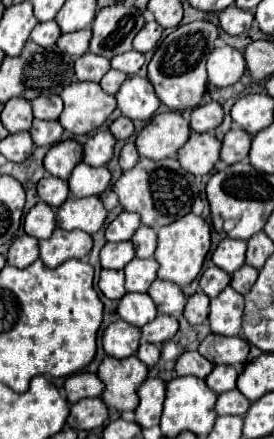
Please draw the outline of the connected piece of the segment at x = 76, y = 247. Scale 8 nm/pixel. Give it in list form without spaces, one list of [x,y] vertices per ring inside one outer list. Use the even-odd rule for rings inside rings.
[[[62,230],[56,232],[48,240],[40,240],[40,260],[48,268],[58,268],[62,262],[70,258],[84,258],[92,250],[92,236],[82,230]]]

